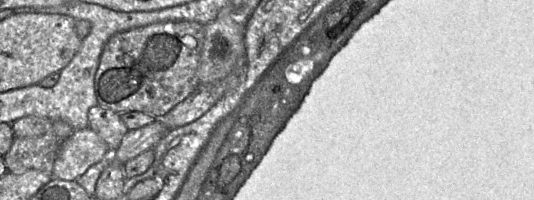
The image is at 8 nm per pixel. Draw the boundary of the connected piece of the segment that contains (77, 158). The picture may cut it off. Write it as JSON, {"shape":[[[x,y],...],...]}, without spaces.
{"shape":[[[76,130],[61,146],[52,175],[60,180],[76,181],[89,167],[106,160],[108,145],[93,130]]]}

